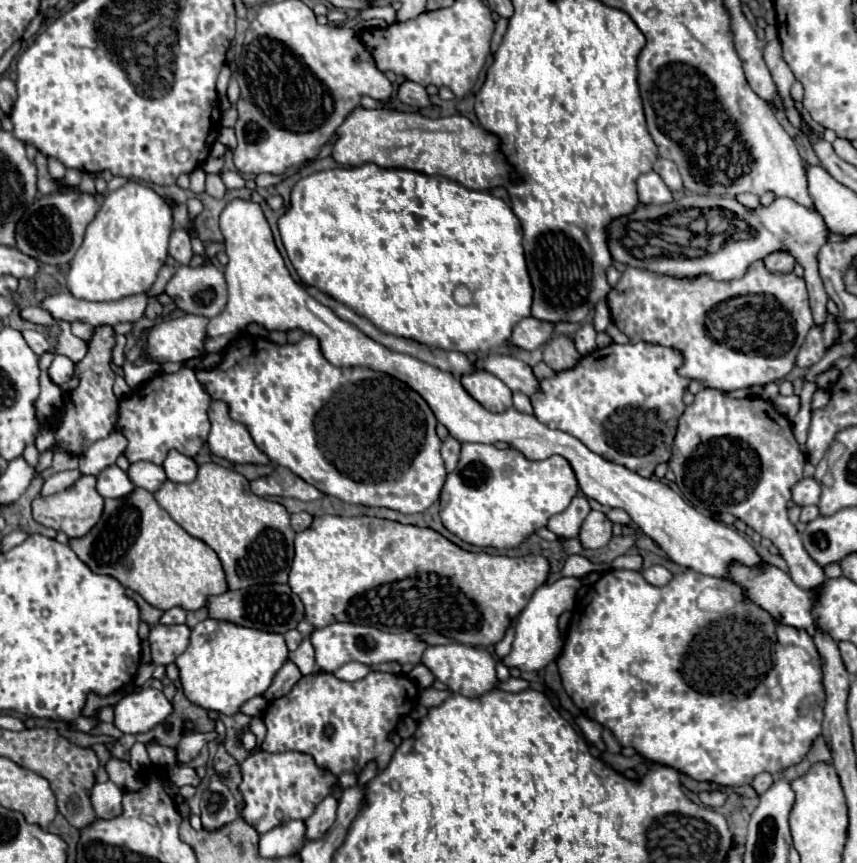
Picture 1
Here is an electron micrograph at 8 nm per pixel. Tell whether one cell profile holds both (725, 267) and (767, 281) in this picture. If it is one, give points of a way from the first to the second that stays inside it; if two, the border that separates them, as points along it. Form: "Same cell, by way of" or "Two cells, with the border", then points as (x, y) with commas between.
Two cells, with the border (672, 276), (692, 278), (696, 277), (697, 274), (707, 273), (718, 281), (731, 281), (741, 279), (746, 274), (750, 263), (763, 260)

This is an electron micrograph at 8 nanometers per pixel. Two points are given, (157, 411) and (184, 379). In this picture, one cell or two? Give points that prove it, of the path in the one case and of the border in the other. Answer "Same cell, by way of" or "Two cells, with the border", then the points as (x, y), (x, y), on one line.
Same cell, by way of (161, 418), (189, 407), (186, 390)

